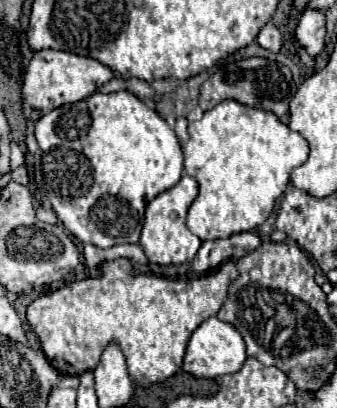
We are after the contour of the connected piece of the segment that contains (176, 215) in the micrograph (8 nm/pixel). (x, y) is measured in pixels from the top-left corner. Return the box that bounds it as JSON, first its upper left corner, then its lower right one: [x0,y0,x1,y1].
[140,174,200,264]

